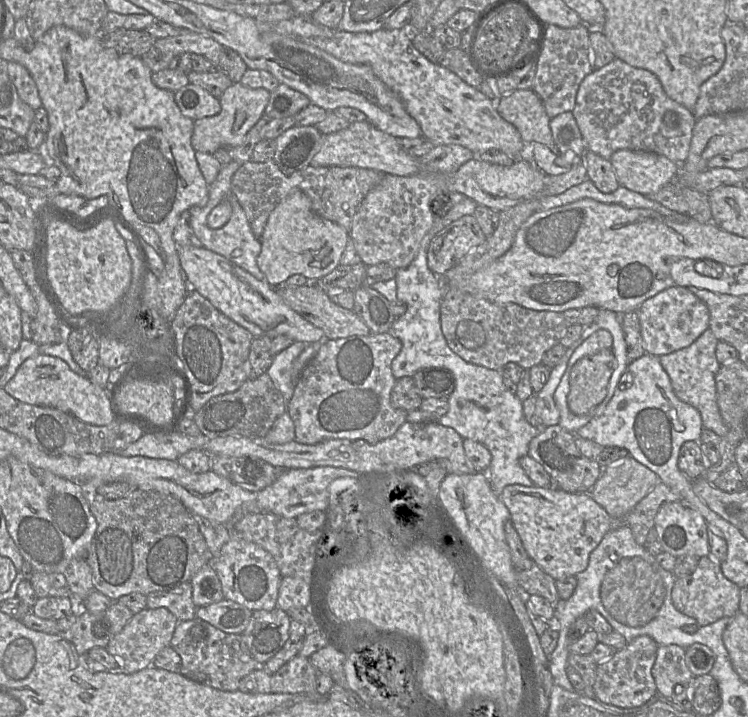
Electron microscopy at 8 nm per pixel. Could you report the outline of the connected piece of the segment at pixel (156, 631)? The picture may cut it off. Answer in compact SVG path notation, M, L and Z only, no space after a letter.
M164 607L145 608L134 614L121 632L116 634L105 647L118 662L119 669L115 671L131 674L151 666L158 653L170 646L178 622L176 616Z

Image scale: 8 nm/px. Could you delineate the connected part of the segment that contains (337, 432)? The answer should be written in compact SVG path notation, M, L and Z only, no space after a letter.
M389 332L324 341L300 374L287 405L295 426L294 440L302 444L317 444L329 439L363 439L375 444L392 437L408 415L406 410L391 405L391 392L397 380L392 374L391 364L401 349L401 341Z

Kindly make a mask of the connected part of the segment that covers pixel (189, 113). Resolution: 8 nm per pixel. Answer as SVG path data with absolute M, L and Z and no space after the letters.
M191 83L177 90L174 99L181 113L193 121L217 115L221 110L218 98Z

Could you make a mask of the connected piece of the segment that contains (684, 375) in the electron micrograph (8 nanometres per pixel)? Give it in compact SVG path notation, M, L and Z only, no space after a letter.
M708 328L688 347L662 355L659 360L669 376L675 395L699 411L704 428L723 438L729 428L725 425L717 404L715 377L720 363L716 358L715 351L718 341Z

